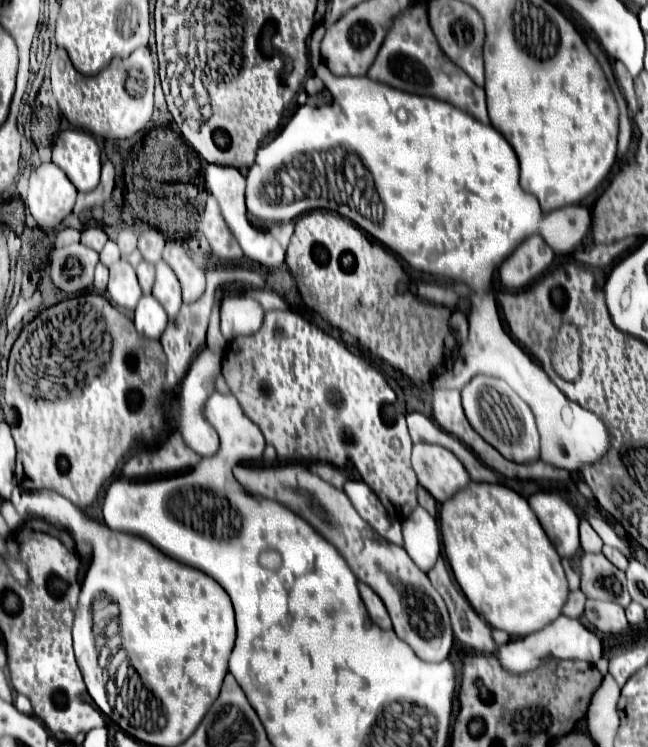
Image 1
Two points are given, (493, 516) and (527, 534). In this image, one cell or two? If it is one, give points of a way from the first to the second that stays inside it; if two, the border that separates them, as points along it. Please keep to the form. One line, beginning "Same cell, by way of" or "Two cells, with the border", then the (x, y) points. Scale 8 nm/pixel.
Same cell, by way of (511, 522)

